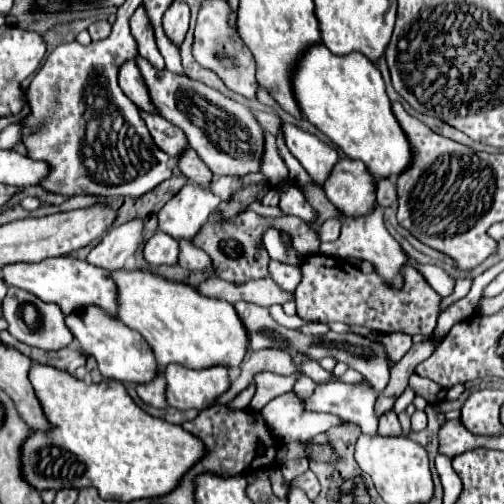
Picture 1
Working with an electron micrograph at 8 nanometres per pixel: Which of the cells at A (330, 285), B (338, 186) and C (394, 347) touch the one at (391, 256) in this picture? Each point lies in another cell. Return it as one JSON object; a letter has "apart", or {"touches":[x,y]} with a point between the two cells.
{"A":{"touches":[388,282]},"B":{"touches":[360,214]},"C":"apart"}

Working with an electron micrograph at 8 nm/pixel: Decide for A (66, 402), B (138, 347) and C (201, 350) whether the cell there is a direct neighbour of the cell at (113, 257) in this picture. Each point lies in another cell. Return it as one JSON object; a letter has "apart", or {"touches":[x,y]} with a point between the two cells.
{"A":"apart","B":"apart","C":{"touches":[119,269]}}

